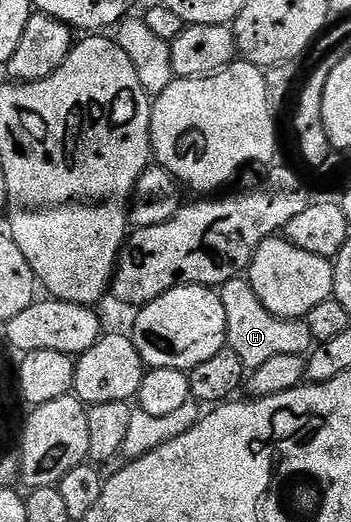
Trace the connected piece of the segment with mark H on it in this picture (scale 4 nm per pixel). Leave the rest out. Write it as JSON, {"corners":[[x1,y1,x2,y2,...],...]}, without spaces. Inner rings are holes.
{"corners":[[242,276,229,279,217,289,221,303,225,307,225,327,227,328,226,348,232,349,241,359,244,370,250,371,261,367,277,355,310,354,313,342,309,335,306,320,278,317,269,312,265,303,257,299,250,281]]}

